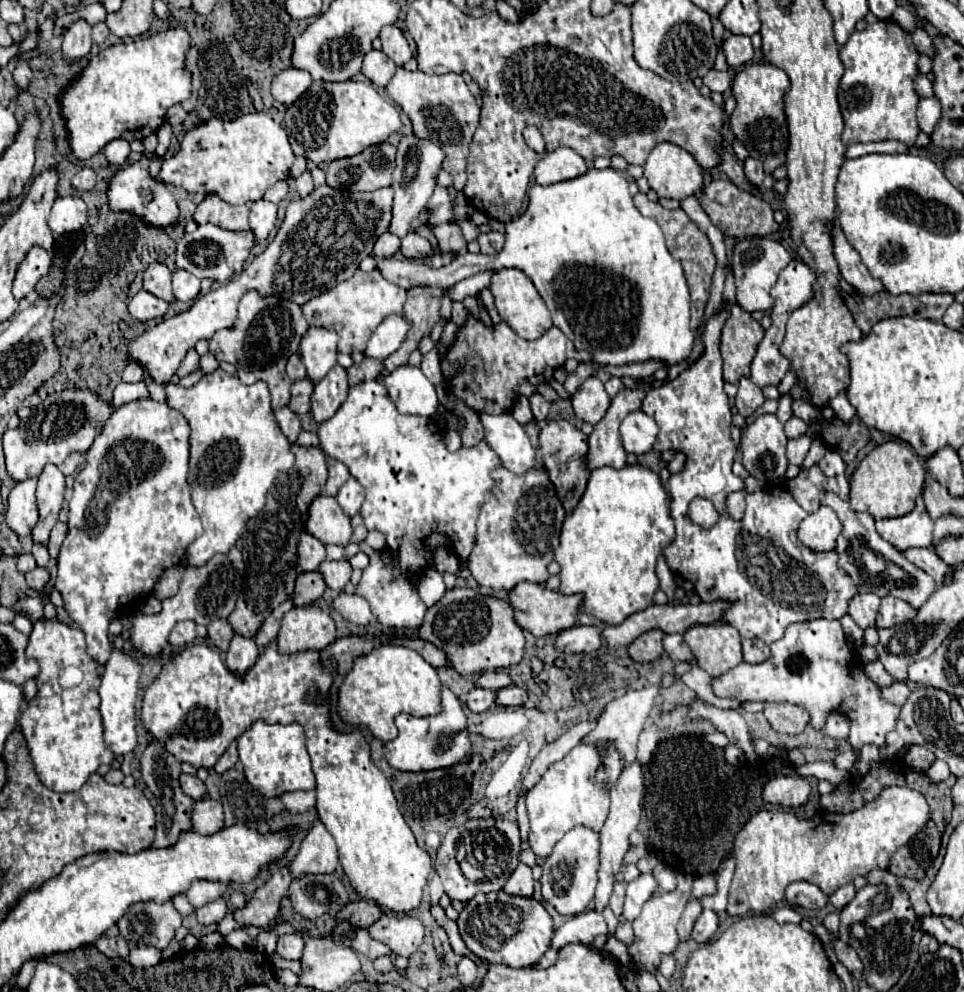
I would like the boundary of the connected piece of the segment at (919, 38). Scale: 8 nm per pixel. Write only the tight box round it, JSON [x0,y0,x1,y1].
[910,27,934,57]

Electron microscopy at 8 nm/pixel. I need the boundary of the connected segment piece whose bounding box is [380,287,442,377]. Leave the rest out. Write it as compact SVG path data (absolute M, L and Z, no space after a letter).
M414 287L408 289L408 301L404 305L406 321L410 323L410 331L398 351L394 351L390 357L384 359L384 367L380 377L390 375L396 367L406 365L408 357L414 349L418 349L418 343L422 337L428 337L434 323L438 321L440 311L440 299L442 289L430 289L430 287Z

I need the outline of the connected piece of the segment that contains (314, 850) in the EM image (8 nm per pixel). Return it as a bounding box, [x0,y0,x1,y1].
[290,821,338,877]

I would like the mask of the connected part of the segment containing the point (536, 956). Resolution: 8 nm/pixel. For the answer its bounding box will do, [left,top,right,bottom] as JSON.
[458,891,554,967]

